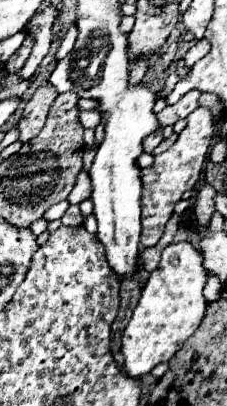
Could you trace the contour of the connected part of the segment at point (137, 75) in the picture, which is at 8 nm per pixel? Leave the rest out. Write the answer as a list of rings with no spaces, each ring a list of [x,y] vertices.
[[[138,59],[138,61],[134,61],[130,81],[138,83],[138,81],[142,81],[142,79],[144,79],[144,75],[146,75],[146,71],[148,71],[148,63],[146,63],[146,61],[148,61],[148,59]]]

